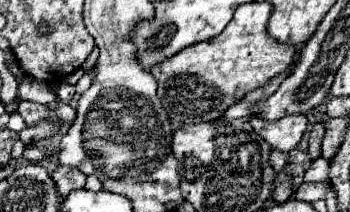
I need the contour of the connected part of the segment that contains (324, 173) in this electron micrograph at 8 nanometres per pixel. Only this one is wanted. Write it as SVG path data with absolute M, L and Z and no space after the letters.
M324 158L314 160L312 168L304 176L304 182L328 182L328 162Z

